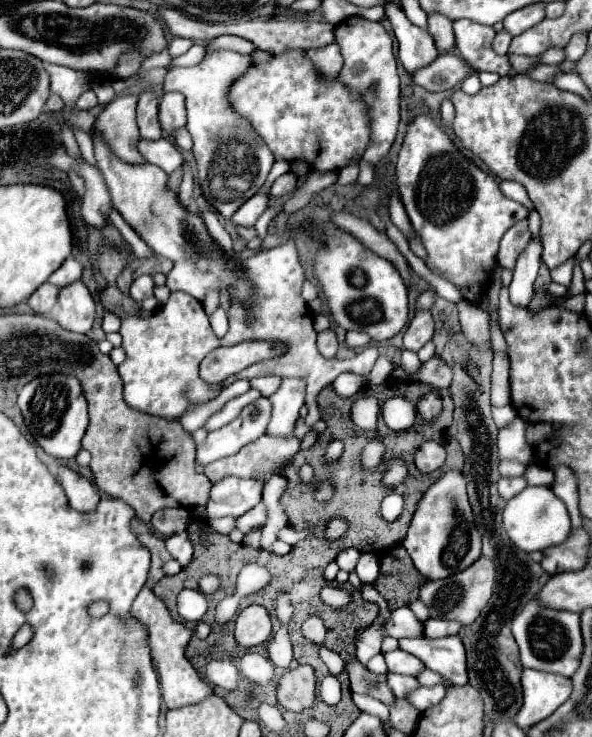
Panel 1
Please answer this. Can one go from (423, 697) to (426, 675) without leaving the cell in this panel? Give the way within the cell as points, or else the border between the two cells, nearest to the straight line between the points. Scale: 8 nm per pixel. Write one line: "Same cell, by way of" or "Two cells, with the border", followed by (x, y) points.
Two cells, with the border (420, 686), (430, 687), (443, 684), (446, 688)

